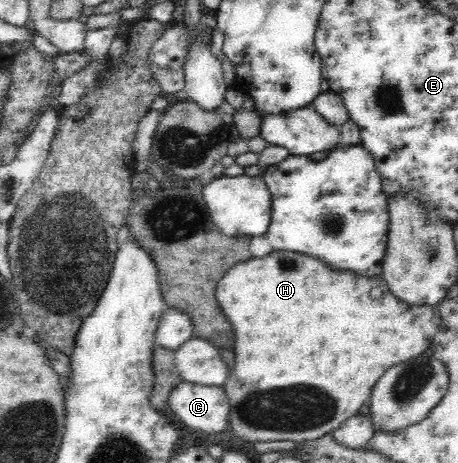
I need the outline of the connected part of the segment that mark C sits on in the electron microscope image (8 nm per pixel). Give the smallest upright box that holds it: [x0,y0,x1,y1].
[166,380,229,432]

